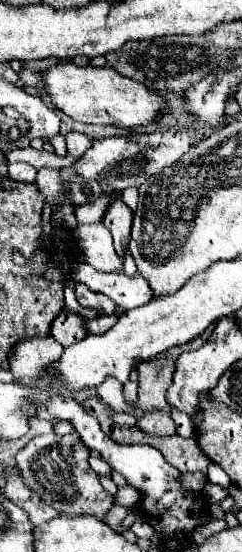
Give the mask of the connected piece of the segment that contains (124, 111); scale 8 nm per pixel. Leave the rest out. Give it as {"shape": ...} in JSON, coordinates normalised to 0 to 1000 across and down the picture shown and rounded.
{"shape":[[[302,112],[236,116],[169,130],[186,170],[219,192],[302,217],[360,225],[459,225],[483,232],[574,232],[632,221],[649,203],[674,196],[649,167],[607,163],[591,152],[483,134],[467,123],[318,120]]]}

